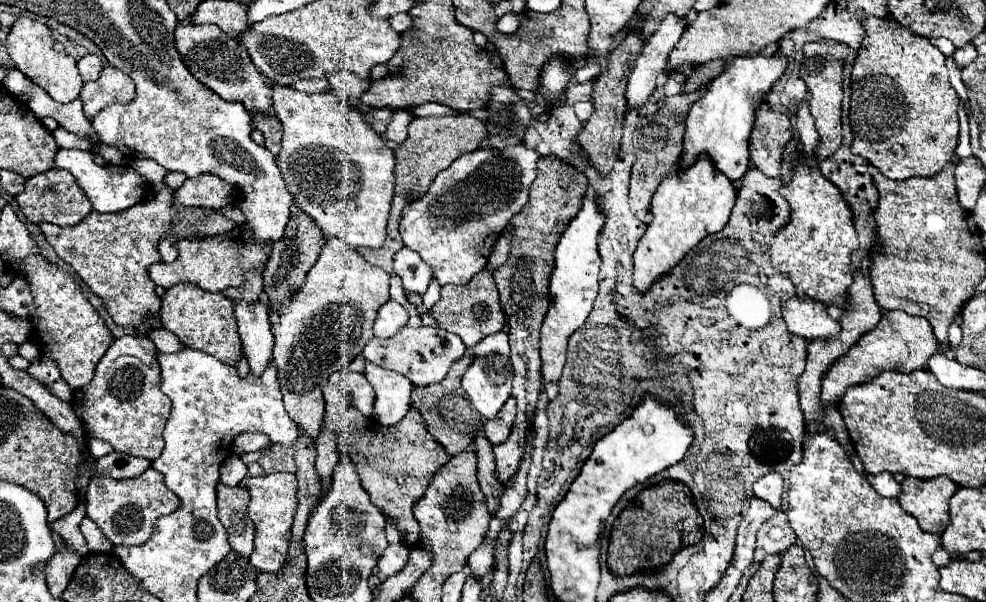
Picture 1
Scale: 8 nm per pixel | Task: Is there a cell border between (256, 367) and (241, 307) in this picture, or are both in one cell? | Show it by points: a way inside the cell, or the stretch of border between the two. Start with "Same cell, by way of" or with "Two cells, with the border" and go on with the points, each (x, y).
Same cell, by way of (252, 337)

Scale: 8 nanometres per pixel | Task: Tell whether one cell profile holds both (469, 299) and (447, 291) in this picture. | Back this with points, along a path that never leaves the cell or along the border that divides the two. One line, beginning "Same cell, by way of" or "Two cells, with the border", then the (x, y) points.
Same cell, by way of (458, 298)

